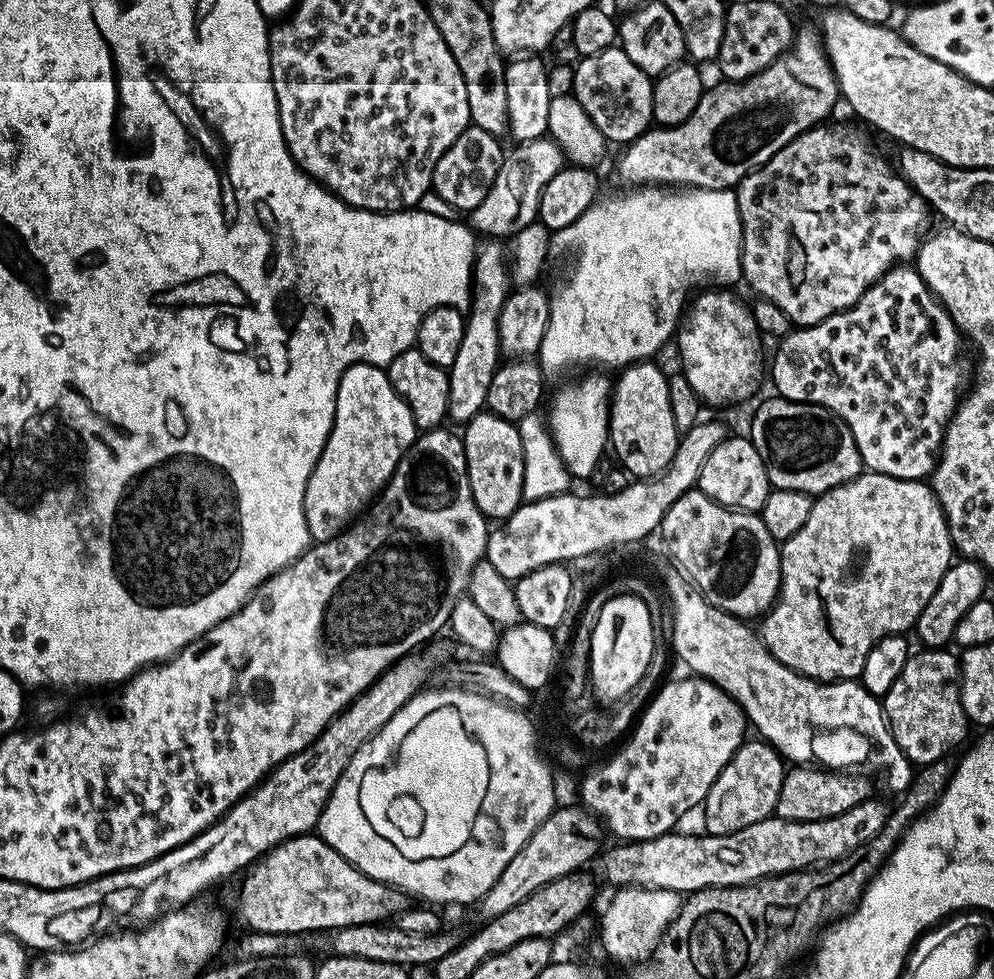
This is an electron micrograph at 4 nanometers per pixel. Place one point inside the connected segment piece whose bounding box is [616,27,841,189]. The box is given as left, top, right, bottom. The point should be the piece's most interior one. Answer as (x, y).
(737, 126)

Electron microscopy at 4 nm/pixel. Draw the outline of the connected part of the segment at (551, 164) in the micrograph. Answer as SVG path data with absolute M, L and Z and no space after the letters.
M551 138L525 140L517 143L515 147L516 149L513 152L509 151L501 160L500 169L494 178L494 186L490 186L486 198L482 198L482 202L478 202L478 206L470 214L471 227L481 237L484 235L484 238L504 238L500 236L511 238L526 226L537 223L540 199L542 198L542 190L546 190L546 182L550 182L550 178L554 178L554 174L558 174L558 170L562 170L566 166L566 157L563 150Z

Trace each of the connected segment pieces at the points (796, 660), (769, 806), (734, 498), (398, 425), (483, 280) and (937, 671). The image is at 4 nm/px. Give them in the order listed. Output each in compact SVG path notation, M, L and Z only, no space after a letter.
M861 471L859 476L846 481L842 486L831 488L829 492L815 497L810 510L810 518L790 539L783 541L780 550L780 595L775 604L768 609L759 621L758 635L764 641L770 654L782 662L790 670L808 676L812 680L831 682L834 680L856 680L862 674L862 666L866 666L866 654L884 636L898 636L907 633L915 625L918 614L922 614L922 606L930 602L934 590L938 590L938 582L942 582L942 574L954 563L952 539L948 533L948 523L936 494L924 480L903 480L877 472Z
M760 738L755 739L745 739L722 774L718 774L714 786L710 786L702 805L703 831L707 835L729 836L746 826L754 826L754 822L769 819L775 813L786 764L771 744Z
M729 435L718 446L714 446L714 450L710 450L710 458L702 462L698 491L714 502L727 508L736 508L739 512L759 513L763 509L770 491L768 475L762 454L758 454L747 435Z
M355 364L342 374L336 395L336 413L326 446L306 482L304 513L308 535L313 541L333 540L349 527L375 501L388 485L398 462L415 442L418 429L410 414L410 406L390 386L390 378L383 367L374 364Z
M484 242L477 247L476 258L472 266L472 303L466 312L464 333L462 334L462 347L454 357L454 366L447 369L450 382L450 402L448 403L448 420L457 420L460 426L473 420L478 413L485 411L486 394L490 390L490 378L494 378L497 368L502 363L500 351L500 315L502 306L508 301L510 295L510 264L506 259L506 248L500 242Z
M929 648L920 650L917 656L916 653L909 655L906 666L902 666L902 674L898 674L898 682L894 682L894 686L890 686L890 690L883 696L882 707L894 742L913 765L929 764L952 754L948 752L954 751L967 738L970 731L968 715L962 710L960 661L957 653L942 648Z

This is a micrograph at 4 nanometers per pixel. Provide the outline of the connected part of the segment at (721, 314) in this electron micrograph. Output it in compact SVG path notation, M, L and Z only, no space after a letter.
M701 291L701 296L691 301L674 337L674 345L680 351L682 375L694 386L694 394L705 405L724 408L750 399L759 390L760 383L763 380L765 383L766 356L764 360L760 349L762 334L754 322L751 307L732 293L735 291L716 291L720 292Z

